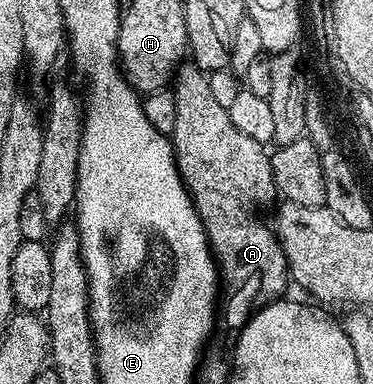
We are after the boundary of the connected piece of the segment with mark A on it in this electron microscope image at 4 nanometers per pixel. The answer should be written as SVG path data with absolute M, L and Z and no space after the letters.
M196 63L182 64L177 70L171 85L177 100L171 140L181 179L205 222L209 244L224 270L225 321L233 331L239 331L261 306L284 294L281 292L291 285L291 278L276 232L253 218L257 205L278 196L270 154L265 153L262 142L243 135L231 123L226 102L217 98L209 77Z

